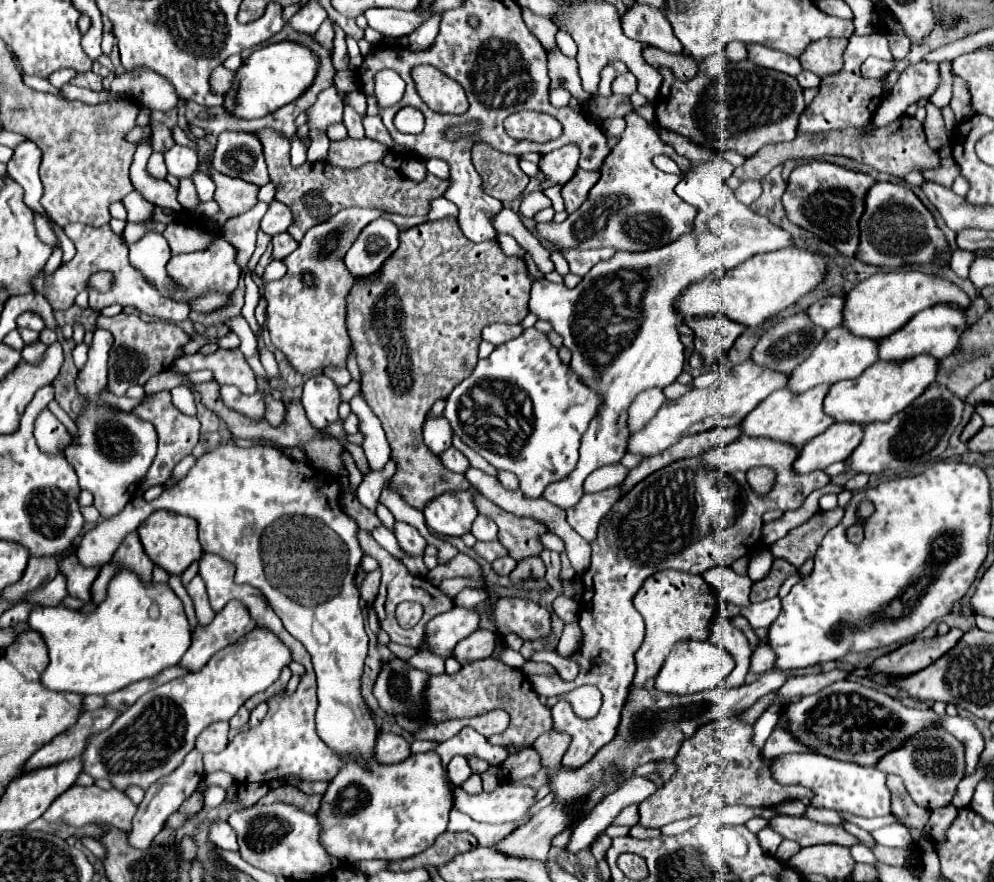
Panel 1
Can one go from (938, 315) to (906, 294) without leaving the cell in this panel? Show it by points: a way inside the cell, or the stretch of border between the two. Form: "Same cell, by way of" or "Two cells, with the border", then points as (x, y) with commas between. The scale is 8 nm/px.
Two cells, with the border (879, 340), (889, 337), (898, 329), (904, 327), (916, 313), (928, 309), (928, 307), (942, 304)

